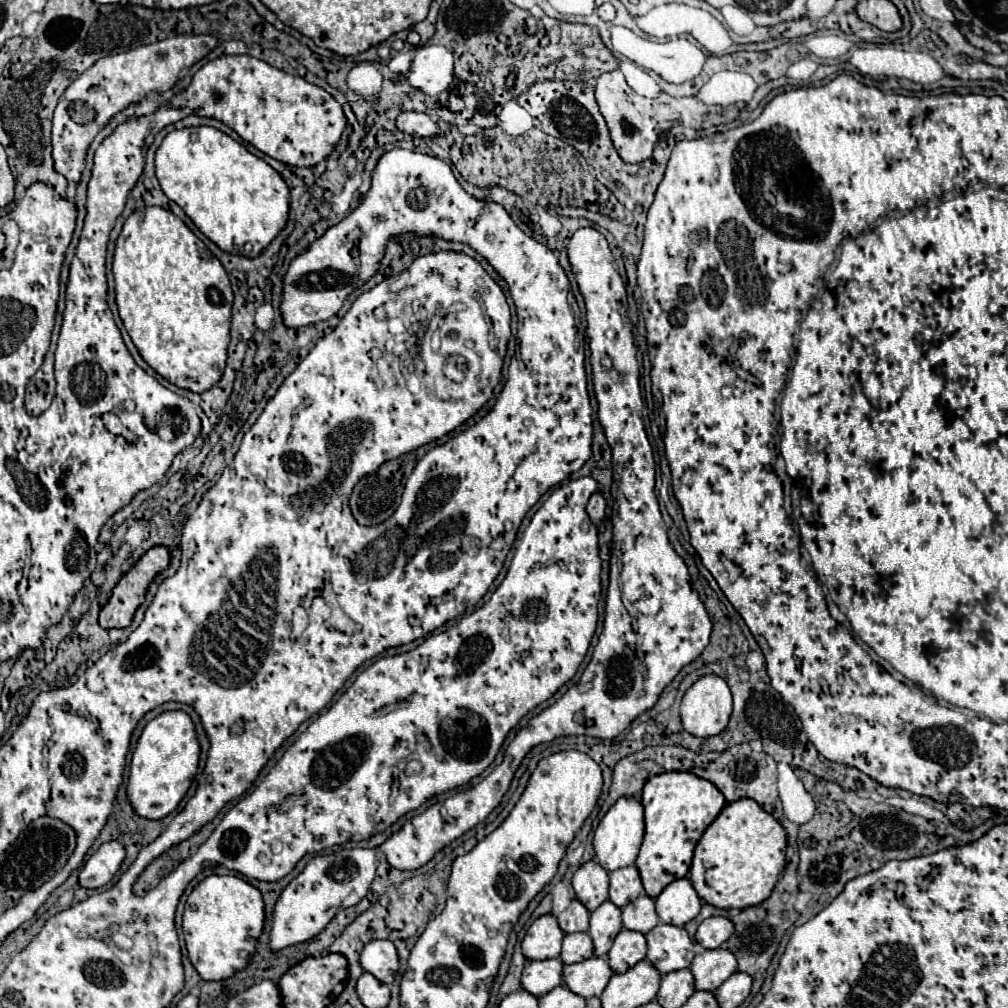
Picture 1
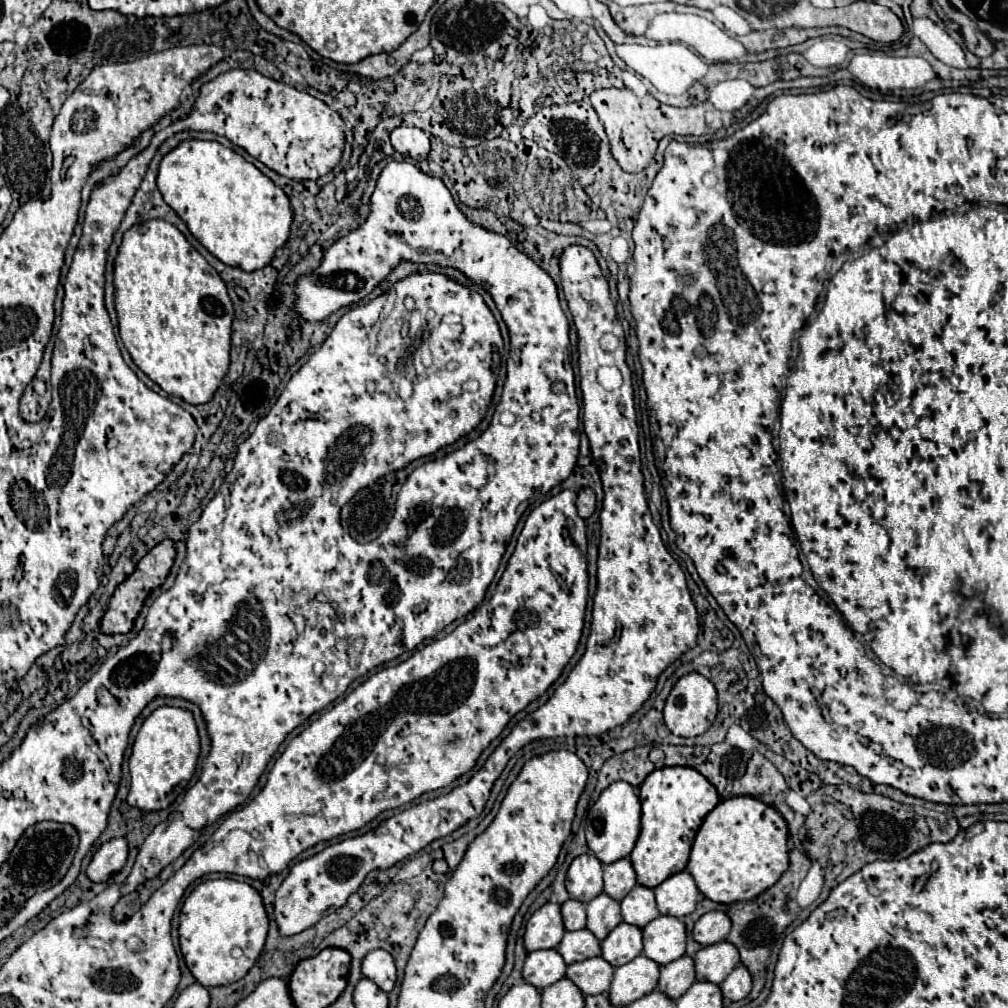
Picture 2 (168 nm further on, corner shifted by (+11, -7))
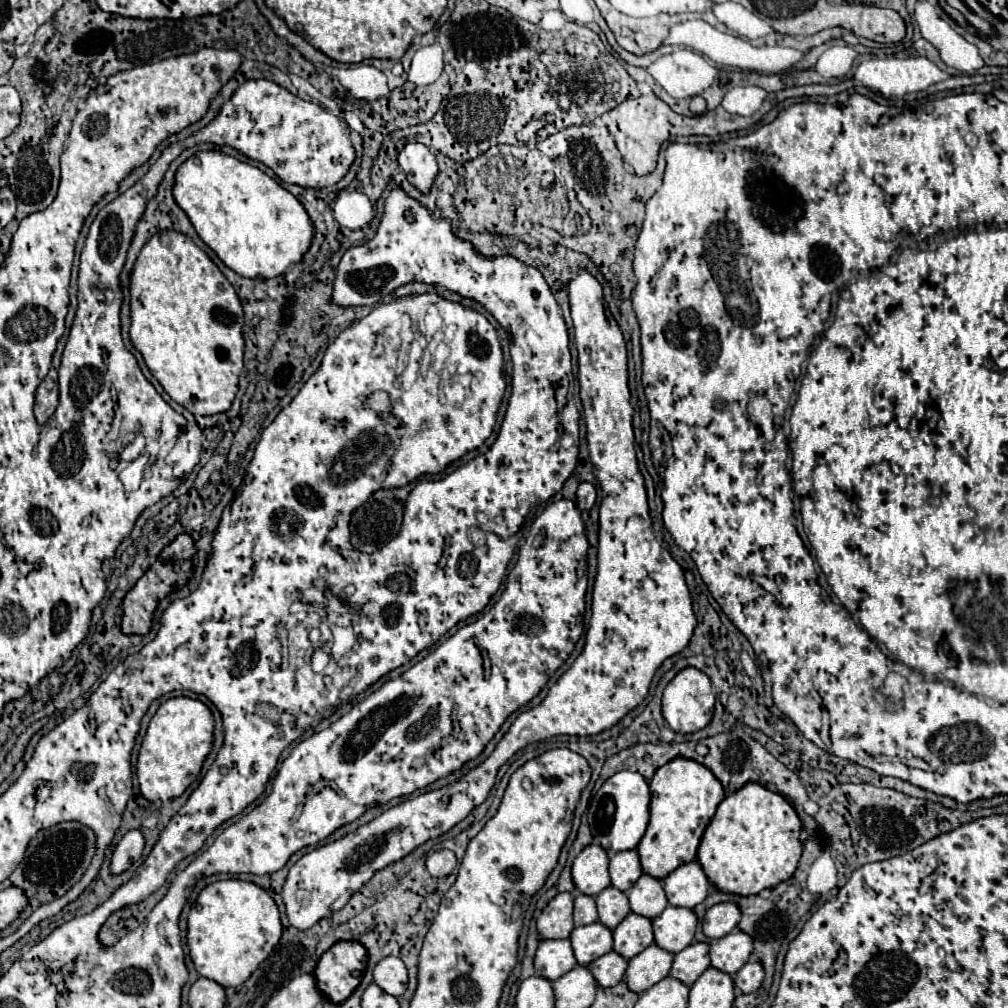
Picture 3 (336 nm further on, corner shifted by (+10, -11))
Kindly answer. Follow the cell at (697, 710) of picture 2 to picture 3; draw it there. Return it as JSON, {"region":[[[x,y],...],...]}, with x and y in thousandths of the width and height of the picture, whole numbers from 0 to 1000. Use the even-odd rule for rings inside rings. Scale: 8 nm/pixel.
{"region":[[[689,662],[676,664],[658,686],[658,711],[664,717],[664,721],[672,727],[689,727],[697,723],[707,711],[707,699],[709,689],[705,684],[705,676],[697,666]]]}

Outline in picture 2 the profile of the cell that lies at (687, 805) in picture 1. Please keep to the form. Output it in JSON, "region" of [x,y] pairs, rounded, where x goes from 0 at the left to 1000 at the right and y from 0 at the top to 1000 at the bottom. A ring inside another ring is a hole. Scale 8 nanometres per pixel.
{"region":[[[657,761],[647,765],[635,779],[637,822],[625,846],[633,878],[653,880],[663,870],[675,866],[683,856],[683,846],[698,811],[712,799],[710,783],[685,761]]]}

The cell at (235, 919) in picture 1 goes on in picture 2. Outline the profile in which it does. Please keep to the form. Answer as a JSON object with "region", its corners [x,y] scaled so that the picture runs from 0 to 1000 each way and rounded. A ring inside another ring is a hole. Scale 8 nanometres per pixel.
{"region":[[[226,870],[202,874],[181,898],[177,928],[185,959],[198,977],[228,977],[240,971],[256,951],[266,928],[266,908],[258,886],[246,876]]]}

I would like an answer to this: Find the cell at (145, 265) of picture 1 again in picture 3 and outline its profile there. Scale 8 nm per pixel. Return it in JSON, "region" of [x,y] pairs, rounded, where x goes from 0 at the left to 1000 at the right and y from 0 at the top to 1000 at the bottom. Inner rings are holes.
{"region":[[[160,229],[146,239],[130,271],[130,338],[172,398],[191,412],[215,412],[229,406],[241,370],[241,322],[241,305],[231,283],[189,235]]]}

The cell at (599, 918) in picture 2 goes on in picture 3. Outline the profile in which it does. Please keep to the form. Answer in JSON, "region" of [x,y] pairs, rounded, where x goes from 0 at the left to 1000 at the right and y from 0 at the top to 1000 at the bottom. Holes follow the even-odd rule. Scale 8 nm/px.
{"region":[[[608,878],[600,880],[590,892],[594,900],[594,914],[604,922],[610,922],[626,906],[622,886],[610,882]]]}

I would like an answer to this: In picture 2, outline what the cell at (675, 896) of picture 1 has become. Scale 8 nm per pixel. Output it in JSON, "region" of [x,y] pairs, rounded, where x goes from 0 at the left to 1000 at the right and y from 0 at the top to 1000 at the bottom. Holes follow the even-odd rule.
{"region":[[[675,864],[649,882],[655,908],[679,910],[690,902],[692,882],[683,864]]]}

